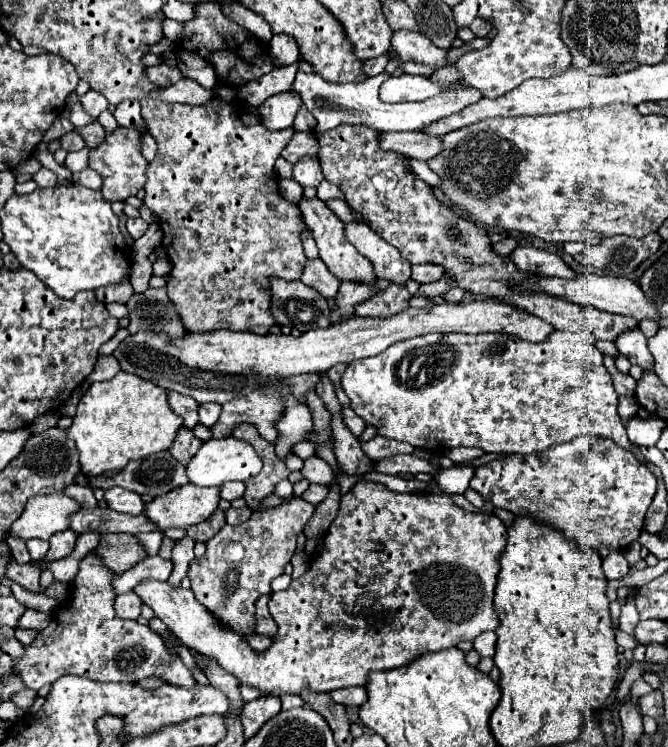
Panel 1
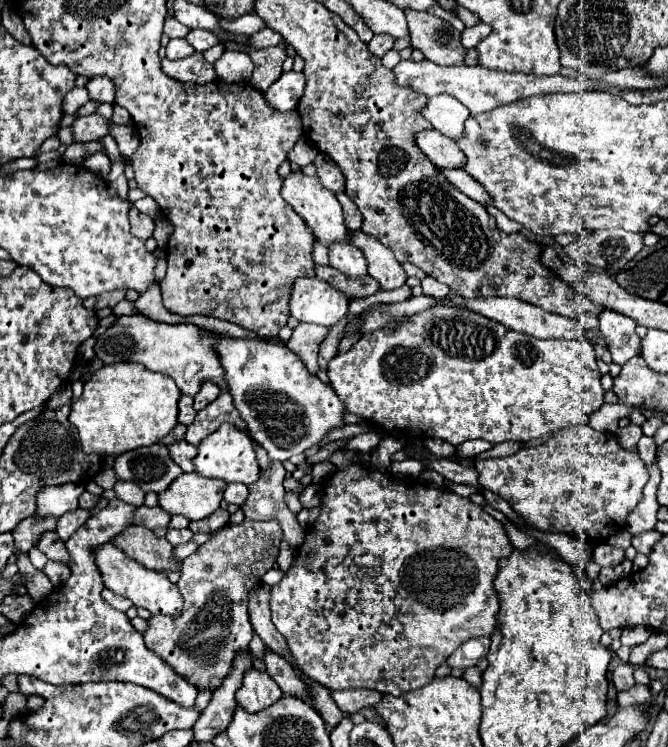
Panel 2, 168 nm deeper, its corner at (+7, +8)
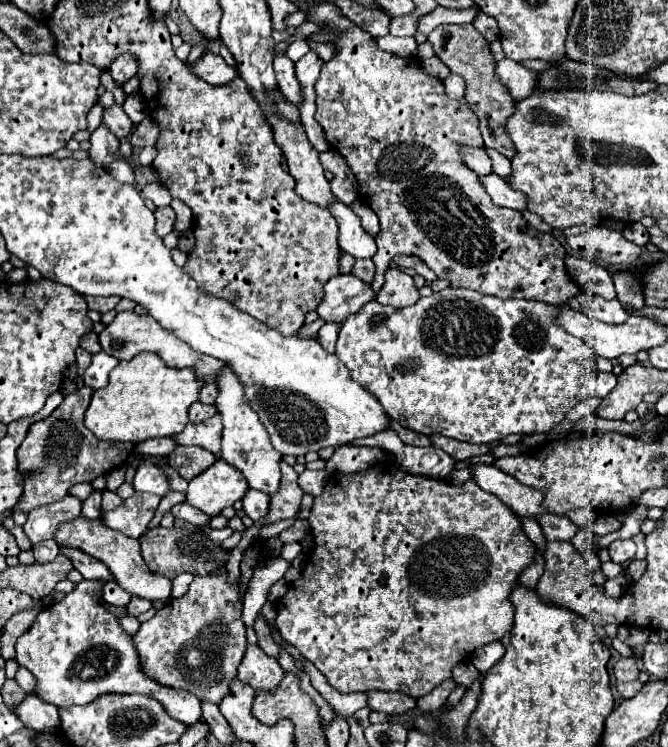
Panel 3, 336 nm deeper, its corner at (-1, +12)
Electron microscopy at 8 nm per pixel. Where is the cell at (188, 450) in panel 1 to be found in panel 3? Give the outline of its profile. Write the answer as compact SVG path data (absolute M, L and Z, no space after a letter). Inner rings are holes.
M176 446L168 456L168 464L186 480L192 480L200 472L208 470L214 462L214 454L200 446Z

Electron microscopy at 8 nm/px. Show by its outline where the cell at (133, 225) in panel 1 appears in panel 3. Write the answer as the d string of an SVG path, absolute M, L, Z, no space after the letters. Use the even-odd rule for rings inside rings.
M170 206L164 208L156 208L154 212L156 216L156 234L158 236L166 236L174 230L174 222L176 222L176 212Z

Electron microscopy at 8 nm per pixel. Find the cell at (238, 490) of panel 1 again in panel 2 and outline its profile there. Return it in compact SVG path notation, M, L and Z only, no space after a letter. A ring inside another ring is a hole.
M230 482L224 490L224 500L226 502L234 502L238 506L242 506L242 502L246 500L248 496L248 488L244 484L236 484L236 482Z

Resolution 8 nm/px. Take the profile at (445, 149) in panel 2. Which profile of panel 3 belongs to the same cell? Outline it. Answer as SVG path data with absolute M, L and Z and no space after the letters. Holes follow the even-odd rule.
M462 148L464 162L478 174L478 176L488 176L492 174L492 164L490 156L484 148Z

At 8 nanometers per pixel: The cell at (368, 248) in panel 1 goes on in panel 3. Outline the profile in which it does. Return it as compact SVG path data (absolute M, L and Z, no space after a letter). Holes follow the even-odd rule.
M400 268L386 270L386 282L376 296L376 300L380 304L388 304L394 308L406 308L406 306L416 304L418 298L420 298L420 292L418 292L412 276L408 276Z

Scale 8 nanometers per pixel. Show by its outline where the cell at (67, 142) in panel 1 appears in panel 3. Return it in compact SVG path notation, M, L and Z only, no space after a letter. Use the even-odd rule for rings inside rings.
M116 104L112 108L106 108L106 112L104 112L104 124L118 138L126 138L134 130L134 122L128 118L128 114L122 110L122 106L116 106Z

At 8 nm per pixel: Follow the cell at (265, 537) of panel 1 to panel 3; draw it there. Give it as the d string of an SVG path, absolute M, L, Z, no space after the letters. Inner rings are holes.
M228 572L194 578L184 598L172 600L160 612L156 612L152 620L140 626L140 630L134 636L134 644L140 656L140 668L156 684L192 692L202 702L220 704L220 700L228 692L230 682L236 678L238 664L248 644L244 622L242 622L242 600L238 596L238 584L230 586L226 580L228 580Z

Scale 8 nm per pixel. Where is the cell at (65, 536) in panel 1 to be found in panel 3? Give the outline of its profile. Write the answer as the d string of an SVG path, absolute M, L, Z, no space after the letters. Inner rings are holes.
M94 490L94 492L92 492L92 496L88 496L88 498L84 500L82 516L84 516L84 518L90 518L90 520L94 520L94 518L102 516L100 504L102 504L102 490Z

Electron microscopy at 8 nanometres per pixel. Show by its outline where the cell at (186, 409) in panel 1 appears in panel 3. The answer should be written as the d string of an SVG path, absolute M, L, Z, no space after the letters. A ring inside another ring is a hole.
M194 402L190 406L190 422L202 422L202 420L214 416L216 412L218 412L216 406L204 406L202 402Z

